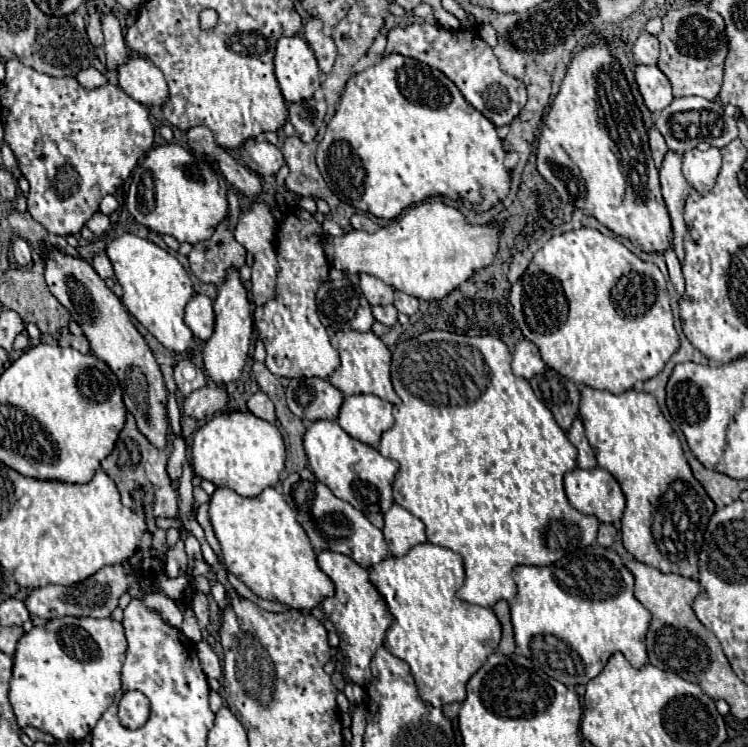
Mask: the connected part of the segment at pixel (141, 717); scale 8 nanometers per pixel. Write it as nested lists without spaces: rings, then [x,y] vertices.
[[[129,691],[127,695],[123,695],[119,703],[121,725],[135,729],[137,725],[143,727],[147,719],[149,719],[149,699],[145,699],[145,695],[141,695],[139,691]]]

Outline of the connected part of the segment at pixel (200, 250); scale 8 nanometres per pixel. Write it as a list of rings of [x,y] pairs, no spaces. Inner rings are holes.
[[[225,219],[215,227],[215,233],[209,239],[193,245],[189,263],[199,281],[219,287],[225,281],[229,267],[241,269],[245,265],[245,247],[235,241]]]

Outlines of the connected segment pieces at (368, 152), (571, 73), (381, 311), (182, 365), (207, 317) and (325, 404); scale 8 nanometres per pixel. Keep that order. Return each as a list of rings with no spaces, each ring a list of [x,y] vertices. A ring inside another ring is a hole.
[[[399,53],[383,55],[383,59],[379,63],[363,69],[357,75],[351,75],[351,79],[347,81],[345,91],[341,95],[339,107],[337,107],[333,119],[327,125],[325,137],[317,147],[317,165],[319,165],[319,171],[321,171],[323,179],[325,179],[325,183],[329,185],[329,189],[343,203],[349,203],[349,205],[357,207],[359,211],[371,213],[371,215],[381,217],[381,219],[395,219],[401,213],[401,209],[405,209],[405,207],[409,207],[413,203],[419,203],[419,201],[423,201],[427,197],[433,197],[433,195],[445,195],[445,197],[451,197],[451,199],[459,199],[461,197],[461,199],[471,201],[471,205],[475,209],[487,211],[491,205],[501,201],[509,191],[509,171],[505,169],[503,159],[505,159],[505,151],[503,151],[503,143],[501,143],[501,139],[499,139],[499,135],[495,131],[495,125],[465,101],[465,97],[461,95],[457,85],[451,79],[447,79],[439,69],[433,69],[433,67],[429,67],[429,65],[417,61],[417,59],[403,57]]]
[[[591,43],[573,55],[545,117],[537,149],[537,169],[561,199],[593,215],[613,233],[631,239],[643,251],[665,251],[669,247],[671,219],[661,197],[659,175],[653,165],[643,115],[619,61],[611,55],[609,43]]]
[[[385,305],[385,307],[373,307],[373,317],[383,323],[383,325],[395,325],[397,323],[397,309],[393,305]]]
[[[181,359],[175,365],[175,383],[177,383],[181,395],[187,397],[191,391],[201,389],[205,385],[205,373],[191,359]]]
[[[193,295],[185,307],[185,323],[195,339],[209,339],[213,335],[213,301],[207,295]]]
[[[319,377],[291,379],[285,393],[291,413],[305,421],[335,419],[343,403],[343,393]]]

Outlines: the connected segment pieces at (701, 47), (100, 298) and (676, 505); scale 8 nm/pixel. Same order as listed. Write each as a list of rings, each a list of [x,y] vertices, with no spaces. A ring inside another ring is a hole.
[[[689,3],[679,9],[671,9],[663,17],[663,31],[659,33],[661,55],[659,69],[673,85],[673,97],[699,95],[715,99],[723,83],[723,63],[729,51],[725,39],[725,21],[707,3]]]
[[[57,249],[49,251],[47,255],[45,279],[47,279],[51,293],[71,313],[71,319],[79,323],[83,335],[89,339],[93,355],[105,361],[111,367],[111,371],[117,375],[121,389],[123,389],[125,407],[127,411],[135,415],[139,431],[157,449],[163,449],[167,443],[167,431],[169,431],[167,407],[165,407],[167,389],[163,383],[163,375],[149,345],[145,343],[143,335],[133,325],[119,297],[105,285],[105,281],[97,275],[97,271],[87,261],[79,257],[63,255]]]
[[[583,387],[581,389],[581,403],[579,403],[579,417],[585,425],[585,433],[589,439],[589,445],[593,447],[597,455],[597,463],[601,469],[609,471],[627,501],[625,513],[623,513],[623,545],[625,549],[641,563],[651,565],[663,573],[679,573],[683,577],[697,579],[699,569],[697,569],[697,555],[703,543],[703,533],[705,527],[715,513],[715,505],[705,493],[703,485],[693,477],[679,437],[675,435],[673,427],[667,423],[663,417],[657,399],[649,393],[639,393],[635,389],[629,389],[625,393],[613,395],[609,391],[599,391],[593,387]]]

